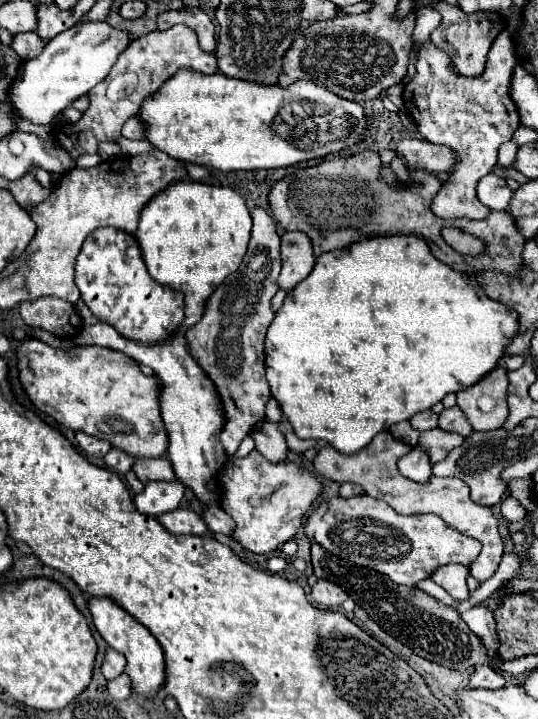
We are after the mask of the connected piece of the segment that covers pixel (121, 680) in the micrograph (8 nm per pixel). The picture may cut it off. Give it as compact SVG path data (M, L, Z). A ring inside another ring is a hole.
M122 673L116 679L108 681L106 691L108 691L108 695L112 699L128 699L132 695L132 681L130 681L130 677L126 673Z

